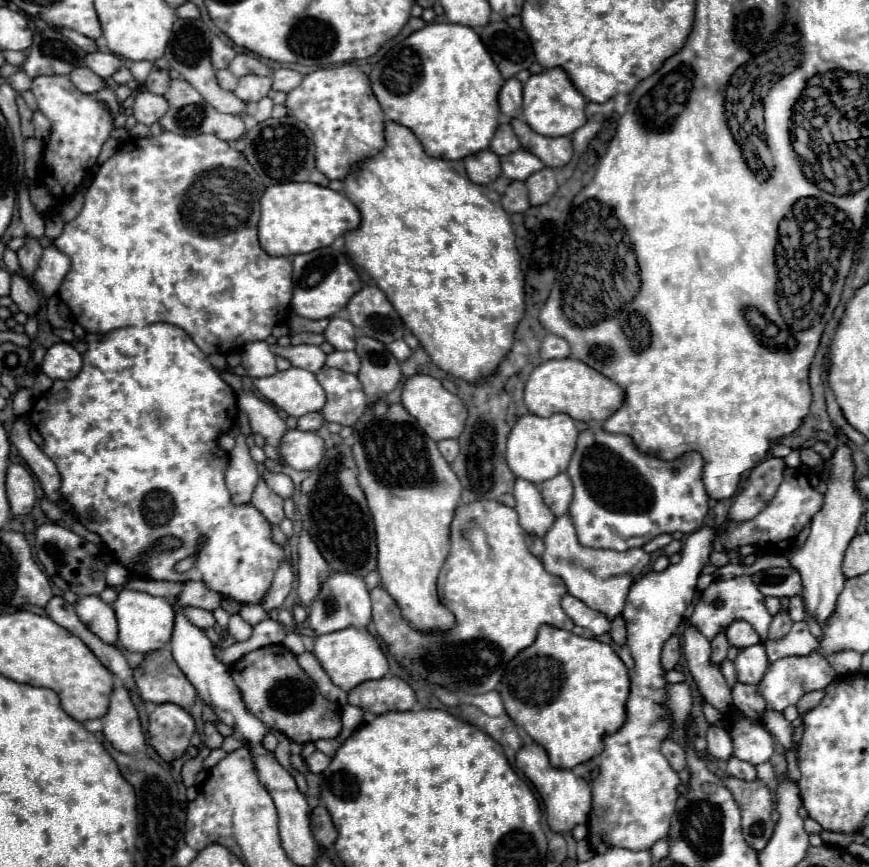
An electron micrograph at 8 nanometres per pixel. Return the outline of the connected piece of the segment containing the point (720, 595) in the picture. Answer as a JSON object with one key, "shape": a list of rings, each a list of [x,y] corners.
{"shape":[[[741,575],[737,579],[727,579],[727,581],[715,579],[703,591],[699,603],[695,605],[693,615],[689,619],[685,619],[685,623],[693,625],[695,629],[699,629],[707,639],[713,639],[719,631],[723,631],[725,627],[729,627],[737,619],[749,621],[757,629],[757,633],[761,635],[761,641],[767,639],[767,629],[769,629],[769,623],[771,623],[773,617],[767,613],[767,609],[765,609],[765,597],[755,587],[755,583],[751,581],[749,575]]]}

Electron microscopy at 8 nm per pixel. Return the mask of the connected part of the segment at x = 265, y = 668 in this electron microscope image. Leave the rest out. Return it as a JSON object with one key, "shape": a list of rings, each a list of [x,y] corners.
{"shape":[[[267,645],[251,651],[233,663],[229,671],[241,691],[243,703],[255,717],[263,721],[265,727],[277,729],[301,745],[317,739],[333,739],[339,735],[341,707],[337,703],[331,703],[329,723],[329,701],[323,699],[311,677],[299,667],[297,657],[283,645]]]}

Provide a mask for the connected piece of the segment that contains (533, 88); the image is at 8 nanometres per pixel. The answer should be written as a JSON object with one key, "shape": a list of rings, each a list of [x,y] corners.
{"shape":[[[549,69],[539,75],[531,75],[523,85],[523,119],[527,125],[545,137],[567,137],[585,125],[585,97],[573,87],[563,69]]]}

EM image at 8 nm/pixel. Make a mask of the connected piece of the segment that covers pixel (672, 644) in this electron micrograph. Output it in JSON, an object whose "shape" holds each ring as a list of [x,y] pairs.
{"shape":[[[677,637],[667,639],[667,643],[663,645],[663,653],[661,653],[661,665],[663,665],[663,669],[665,669],[665,671],[671,671],[671,669],[677,665],[679,655],[681,655],[681,651],[679,651],[679,641],[677,641]]]}

